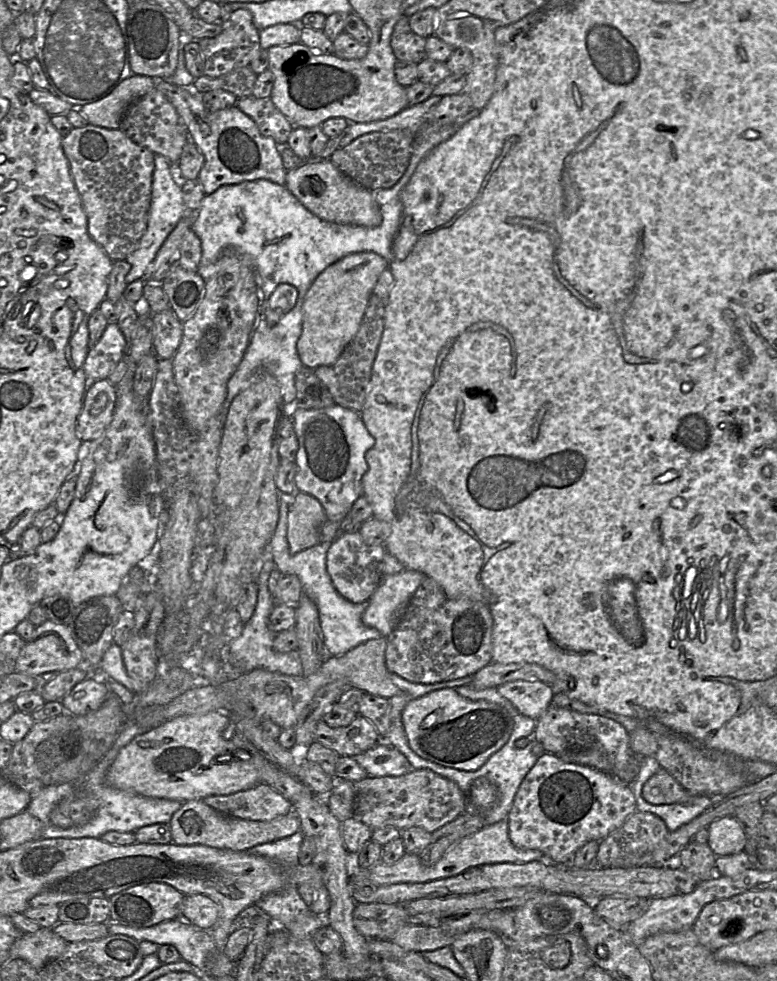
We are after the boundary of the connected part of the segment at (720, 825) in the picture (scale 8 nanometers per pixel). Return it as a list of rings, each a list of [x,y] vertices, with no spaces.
[[[733,816],[712,821],[708,826],[708,834],[708,845],[716,856],[736,854],[746,848],[746,833]]]

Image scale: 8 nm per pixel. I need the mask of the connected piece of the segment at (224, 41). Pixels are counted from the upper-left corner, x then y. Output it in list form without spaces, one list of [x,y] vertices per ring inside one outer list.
[[[238,9],[232,12],[230,18],[219,22],[222,31],[216,37],[203,38],[199,45],[204,57],[204,74],[217,78],[232,72],[235,69],[249,66],[261,51],[258,29],[255,27],[253,17],[248,10]]]

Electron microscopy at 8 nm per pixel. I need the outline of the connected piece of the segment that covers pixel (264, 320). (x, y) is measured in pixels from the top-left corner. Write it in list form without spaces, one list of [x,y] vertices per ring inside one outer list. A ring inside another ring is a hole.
[[[431,95],[424,102],[407,106],[394,116],[368,123],[350,123],[346,129],[346,135],[341,140],[339,148],[347,146],[353,140],[364,134],[377,131],[407,130],[414,136],[411,159],[403,176],[391,188],[373,191],[382,215],[382,222],[376,227],[367,228],[321,220],[311,213],[285,185],[279,185],[266,179],[223,185],[212,194],[205,195],[200,208],[194,214],[194,222],[192,224],[192,230],[201,242],[201,260],[197,271],[198,274],[206,282],[206,280],[215,274],[215,263],[219,257],[221,257],[221,252],[227,247],[233,247],[237,252],[249,257],[254,264],[258,299],[257,314],[252,335],[242,360],[227,382],[226,397],[220,414],[218,415],[218,420],[221,424],[225,423],[232,400],[241,391],[255,382],[255,375],[260,371],[266,371],[276,379],[284,405],[286,407],[293,406],[296,396],[295,375],[297,370],[303,365],[297,353],[296,344],[302,329],[302,306],[305,295],[313,281],[322,271],[349,254],[369,251],[381,255],[388,261],[391,259],[392,243],[398,232],[402,218],[403,207],[400,201],[402,189],[409,182],[419,162],[427,153],[453,136],[464,125],[463,119],[466,115],[459,117],[456,121],[445,126],[430,125],[426,122],[426,115],[430,108],[436,105],[441,98],[440,96]]]

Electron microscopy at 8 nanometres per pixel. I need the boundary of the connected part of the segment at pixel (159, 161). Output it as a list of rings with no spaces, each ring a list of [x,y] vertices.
[[[155,154],[154,162],[155,168],[153,173],[147,229],[136,249],[125,259],[131,265],[130,271],[125,277],[126,284],[144,278],[148,266],[154,260],[160,247],[163,245],[172,230],[176,227],[178,222],[187,214],[181,188],[181,176],[179,173],[171,174],[170,162],[162,155]]]

